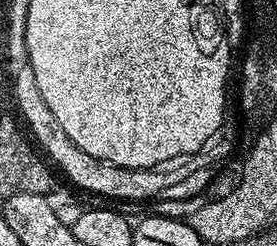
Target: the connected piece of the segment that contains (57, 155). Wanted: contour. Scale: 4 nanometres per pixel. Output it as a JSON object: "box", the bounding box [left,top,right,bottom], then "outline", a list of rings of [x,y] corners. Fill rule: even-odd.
{"box":[16,65,182,203],"outline":[[[27,65],[21,67],[21,71],[16,75],[16,107],[20,110],[25,125],[28,126],[27,134],[34,140],[35,146],[46,156],[47,162],[59,174],[61,171],[74,186],[81,187],[82,190],[89,191],[92,195],[101,195],[104,198],[101,200],[104,201],[121,199],[124,203],[140,203],[143,199],[155,200],[164,189],[179,181],[182,176],[180,171],[168,171],[172,169],[161,169],[160,167],[119,167],[110,161],[99,159],[78,149],[78,145],[74,145],[74,141],[70,141],[70,137],[66,137],[66,129],[62,129],[62,125],[58,125],[58,117],[54,117],[54,113],[50,113],[50,105],[46,105],[46,100],[34,81],[31,67]]]}

